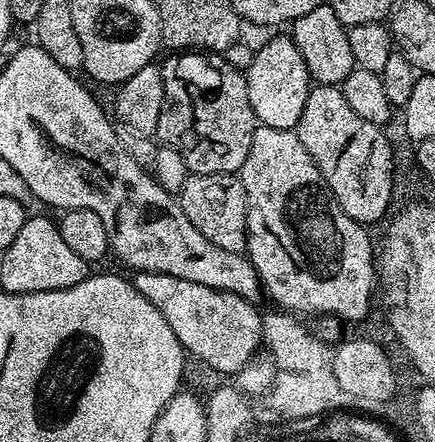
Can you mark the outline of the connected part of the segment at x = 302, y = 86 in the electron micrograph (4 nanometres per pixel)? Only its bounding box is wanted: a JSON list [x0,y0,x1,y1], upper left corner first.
[246,34,310,129]

